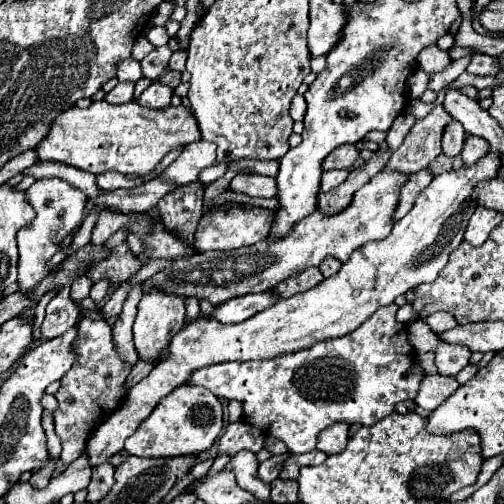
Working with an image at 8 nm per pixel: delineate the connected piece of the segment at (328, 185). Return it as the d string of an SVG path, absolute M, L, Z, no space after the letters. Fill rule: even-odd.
M324 171L322 173L322 185L320 185L320 193L328 193L330 189L338 187L350 171Z

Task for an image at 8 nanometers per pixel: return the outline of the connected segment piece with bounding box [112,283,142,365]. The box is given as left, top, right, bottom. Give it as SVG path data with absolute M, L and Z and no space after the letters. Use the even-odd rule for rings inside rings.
M136 283L128 291L128 297L124 301L124 309L122 309L118 321L114 323L114 331L112 331L112 337L114 337L114 343L116 343L116 349L118 349L120 357L124 361L132 363L132 365L138 361L136 347L132 347L132 323L134 323L134 317L136 317L136 305L142 299L140 287L142 287L142 283Z

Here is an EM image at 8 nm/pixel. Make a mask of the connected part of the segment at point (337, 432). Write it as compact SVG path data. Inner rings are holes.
M336 423L318 435L318 449L324 451L326 455L340 453L346 447L346 443L348 443L348 425L346 423Z

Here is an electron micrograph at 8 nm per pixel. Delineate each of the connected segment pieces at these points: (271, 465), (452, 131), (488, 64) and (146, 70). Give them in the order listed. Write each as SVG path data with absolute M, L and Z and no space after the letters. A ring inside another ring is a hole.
M272 455L272 457L266 459L264 463L260 463L260 469L258 469L260 479L262 479L264 483L272 483L272 481L278 477L282 465L284 465L284 455Z
M452 121L442 137L442 153L446 157L456 157L460 155L462 147L464 147L464 139L466 139L466 131L458 121Z
M474 53L466 71L472 73L472 75L494 75L494 73L500 71L496 63L498 63L496 57L490 57L490 55L484 55L484 53Z
M168 45L156 47L152 53L148 53L148 55L140 61L140 65L142 65L142 77L144 77L144 79L150 79L150 81L156 81L162 73L168 71L170 55L172 55L172 49L170 49Z

